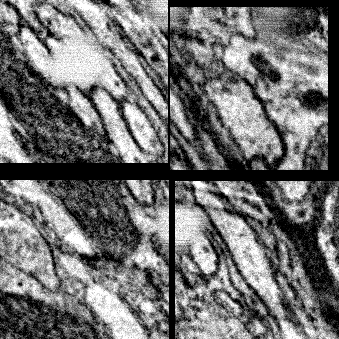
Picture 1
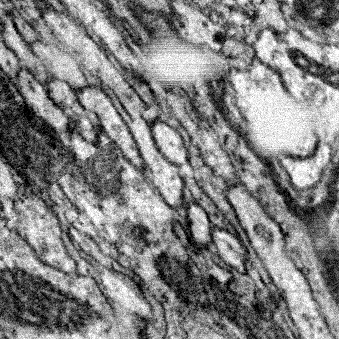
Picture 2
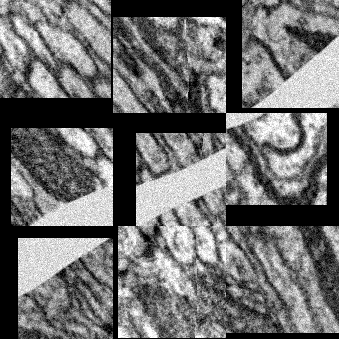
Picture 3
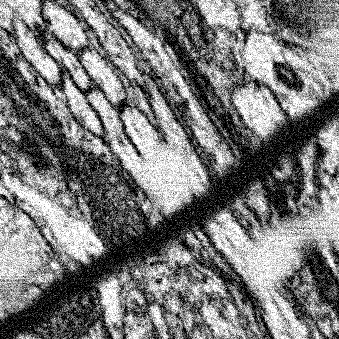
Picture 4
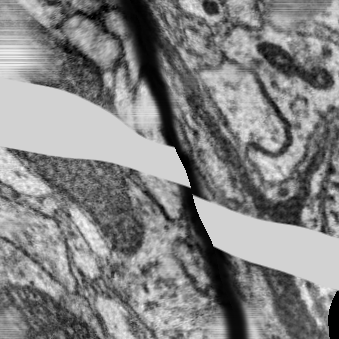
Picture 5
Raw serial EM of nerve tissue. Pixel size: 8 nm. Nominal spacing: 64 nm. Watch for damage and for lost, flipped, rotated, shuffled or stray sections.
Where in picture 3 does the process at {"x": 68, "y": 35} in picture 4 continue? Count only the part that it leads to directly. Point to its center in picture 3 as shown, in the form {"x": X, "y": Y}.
{"x": 66, "y": 47}

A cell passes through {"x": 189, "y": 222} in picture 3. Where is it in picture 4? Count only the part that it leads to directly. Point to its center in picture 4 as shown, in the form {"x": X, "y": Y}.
{"x": 140, "y": 131}

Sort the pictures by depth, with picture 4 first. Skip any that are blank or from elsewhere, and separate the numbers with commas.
4, 1, 5, 2, 3

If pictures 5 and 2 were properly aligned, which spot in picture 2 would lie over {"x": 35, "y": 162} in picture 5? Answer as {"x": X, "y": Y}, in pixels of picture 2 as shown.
{"x": 13, "y": 150}

